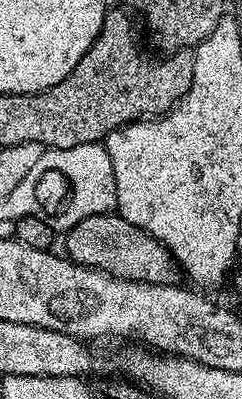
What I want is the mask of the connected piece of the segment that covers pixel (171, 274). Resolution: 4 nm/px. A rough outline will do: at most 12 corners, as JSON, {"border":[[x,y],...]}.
{"border":[[115,212],[67,233],[66,255],[110,276],[174,284],[159,240]]}

